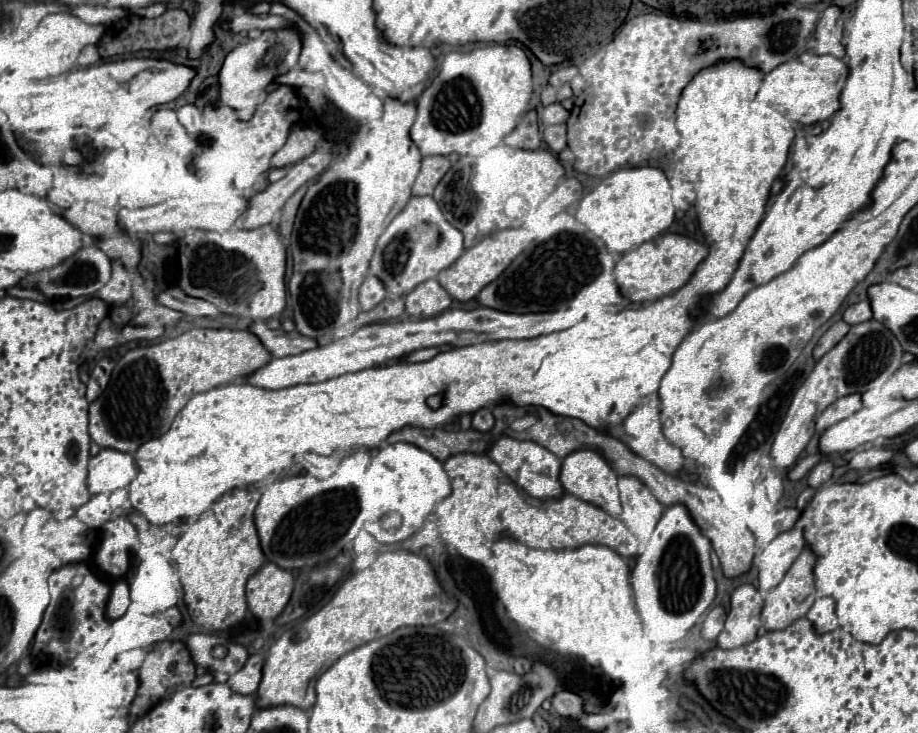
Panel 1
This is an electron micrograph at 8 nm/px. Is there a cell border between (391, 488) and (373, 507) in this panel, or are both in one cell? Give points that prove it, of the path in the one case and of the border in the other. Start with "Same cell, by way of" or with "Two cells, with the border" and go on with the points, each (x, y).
Same cell, by way of (382, 498)

